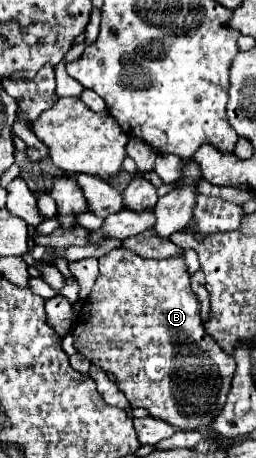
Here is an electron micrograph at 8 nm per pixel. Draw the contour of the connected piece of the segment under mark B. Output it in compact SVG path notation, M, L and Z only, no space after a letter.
M127 248L111 250L99 258L99 276L79 312L73 330L75 348L103 372L115 376L119 390L133 408L147 408L153 418L161 418L179 430L209 426L225 404L235 372L235 360L207 336L199 318L199 300L191 290L185 254L171 258L146 259Z

